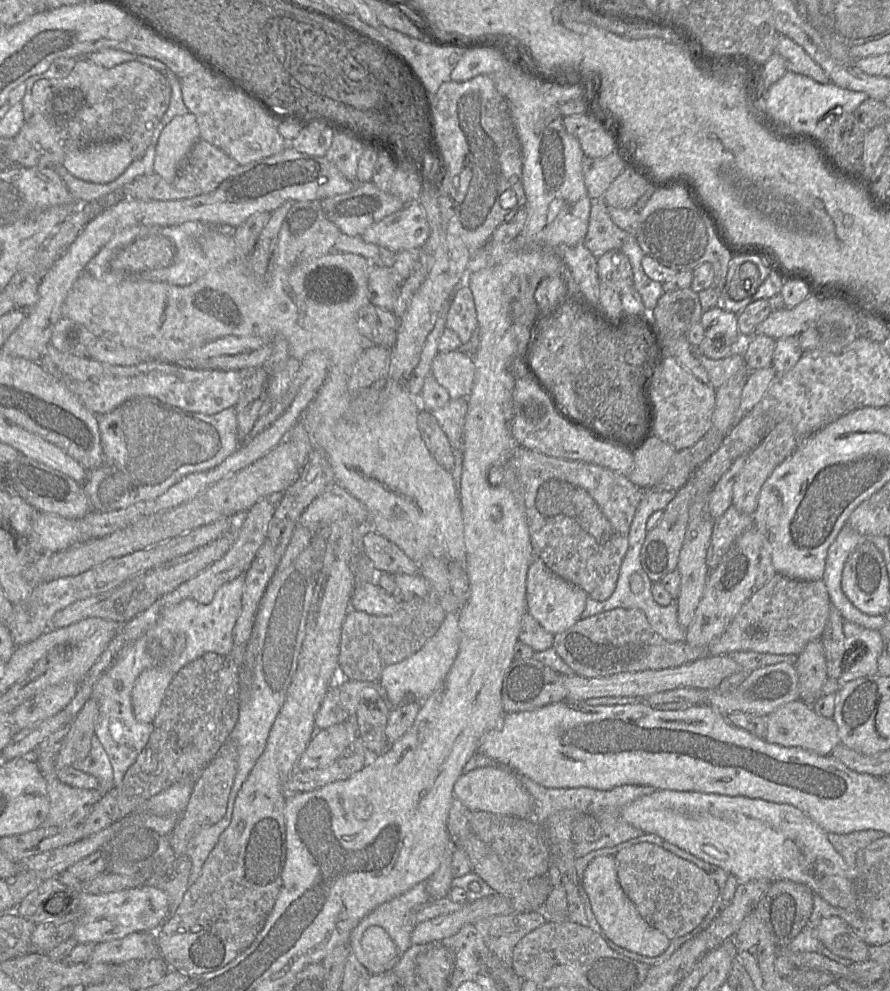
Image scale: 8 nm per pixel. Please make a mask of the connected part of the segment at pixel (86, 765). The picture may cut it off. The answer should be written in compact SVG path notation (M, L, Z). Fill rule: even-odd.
M93 735L91 749L86 758L75 763L74 768L93 775L99 782L97 789L102 795L114 788L113 768L108 754L100 743L98 737Z

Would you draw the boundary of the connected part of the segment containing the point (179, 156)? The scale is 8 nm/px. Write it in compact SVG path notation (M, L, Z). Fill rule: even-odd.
M194 114L175 116L159 138L154 160L154 173L167 181L177 175L184 159L200 140L200 130Z

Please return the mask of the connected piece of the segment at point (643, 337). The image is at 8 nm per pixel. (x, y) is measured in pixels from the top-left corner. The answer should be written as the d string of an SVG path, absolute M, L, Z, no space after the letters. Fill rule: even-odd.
M562 302L551 313L540 316L531 355L531 373L557 412L570 424L589 425L596 436L633 446L643 436L645 411L642 400L643 369L654 359L653 342L640 325L612 328L584 313L574 302Z

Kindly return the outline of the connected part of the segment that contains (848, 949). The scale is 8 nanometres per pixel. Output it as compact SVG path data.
M836 916L826 917L817 926L817 937L833 954L851 962L869 960L869 946Z

